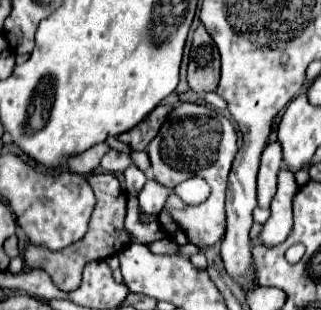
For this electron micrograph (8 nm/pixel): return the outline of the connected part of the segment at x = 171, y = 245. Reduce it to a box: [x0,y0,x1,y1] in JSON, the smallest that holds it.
[149,237,177,253]

